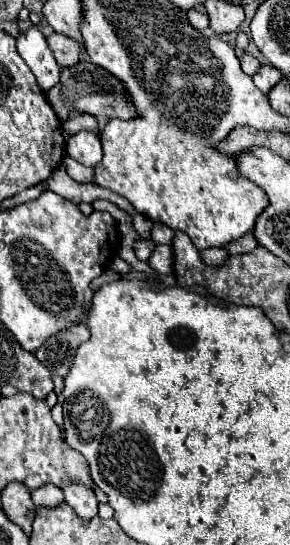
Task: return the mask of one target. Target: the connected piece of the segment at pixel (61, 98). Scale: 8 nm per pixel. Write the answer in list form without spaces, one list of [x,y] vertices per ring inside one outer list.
[[[78,62],[76,66],[64,68],[60,82],[52,90],[48,90],[46,96],[60,120],[66,120],[68,116],[80,114],[80,112],[88,112],[94,116],[106,116],[106,118],[120,118],[120,120],[130,120],[136,116],[134,108],[126,102],[124,92],[118,86],[118,80],[112,74],[106,74],[104,70],[88,62]]]

